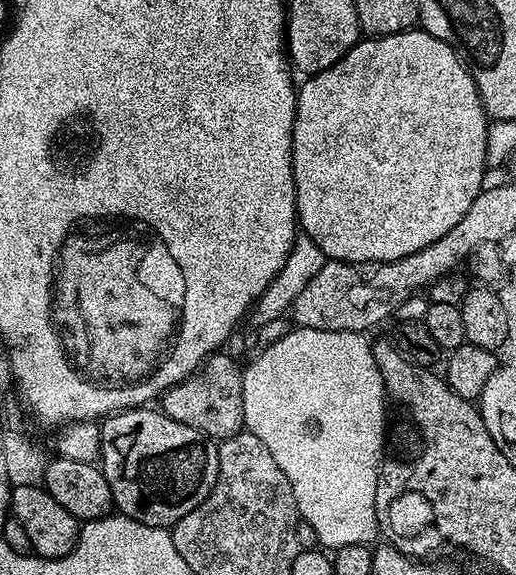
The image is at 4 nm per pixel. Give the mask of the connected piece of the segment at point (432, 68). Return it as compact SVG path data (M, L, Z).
M421 27L407 29L397 35L367 37L352 47L340 61L333 63L333 67L320 73L312 73L304 81L307 82L304 85L300 84L295 94L295 122L291 148L295 211L298 228L306 237L313 239L317 247L321 247L324 258L349 263L405 259L429 247L429 243L437 243L437 239L449 235L449 231L453 231L453 227L457 227L457 223L465 219L465 211L473 207L473 199L477 199L477 195L485 187L485 174L488 170L485 163L485 139L489 118L483 110L471 72L455 49L449 47L449 43L429 35Z

